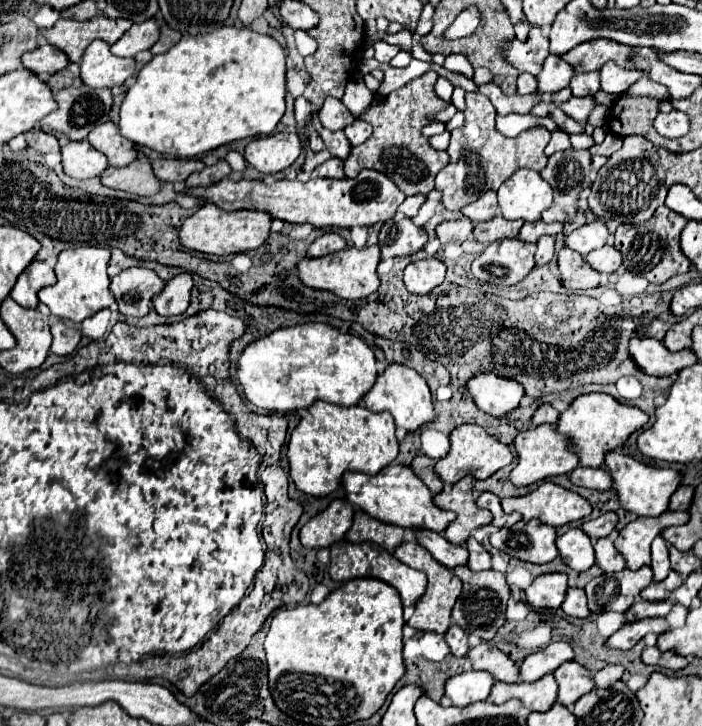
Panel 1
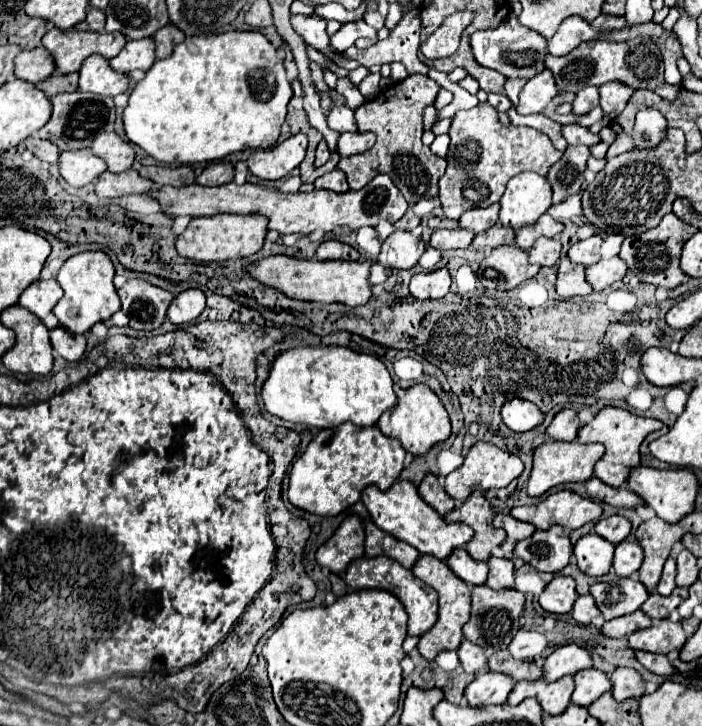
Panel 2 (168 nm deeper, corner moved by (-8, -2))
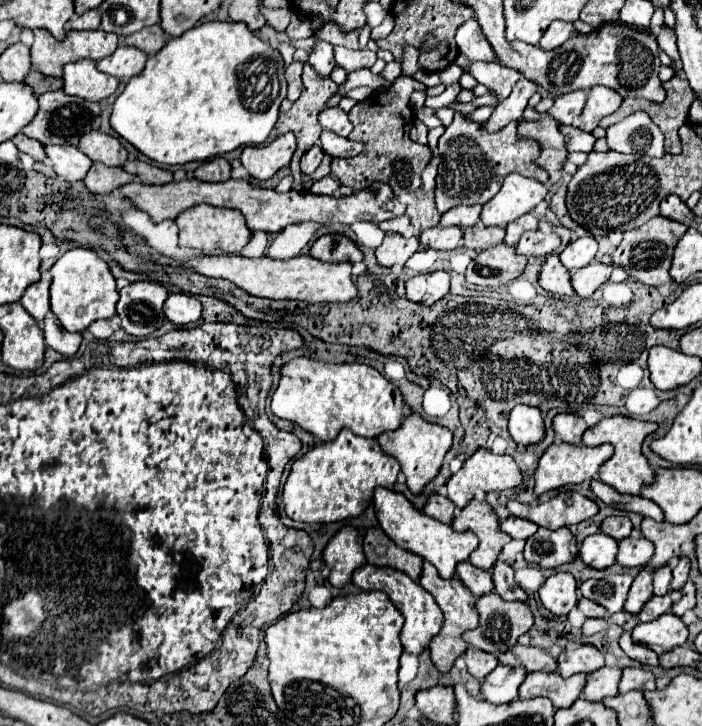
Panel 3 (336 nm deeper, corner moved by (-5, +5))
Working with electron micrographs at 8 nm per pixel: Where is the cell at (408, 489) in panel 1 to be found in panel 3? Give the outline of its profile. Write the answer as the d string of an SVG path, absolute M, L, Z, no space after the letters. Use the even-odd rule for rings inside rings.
M378 488L374 492L374 510L376 518L386 532L386 536L400 548L418 554L420 558L428 560L436 566L440 578L448 580L456 576L456 566L460 562L466 562L470 554L478 548L478 540L472 532L456 532L448 524L440 524L438 520L432 520L424 512L418 512L402 494L392 492L388 488Z

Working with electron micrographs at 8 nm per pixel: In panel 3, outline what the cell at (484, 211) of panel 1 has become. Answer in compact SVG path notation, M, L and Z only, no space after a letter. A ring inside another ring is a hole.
M456 206L440 216L440 226L474 226L480 220L480 206Z

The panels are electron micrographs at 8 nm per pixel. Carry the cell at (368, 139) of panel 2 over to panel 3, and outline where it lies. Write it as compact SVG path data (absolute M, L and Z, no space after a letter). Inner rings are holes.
M328 130L320 134L320 148L324 154L332 158L352 158L362 150L360 142L352 142L348 138L340 138Z

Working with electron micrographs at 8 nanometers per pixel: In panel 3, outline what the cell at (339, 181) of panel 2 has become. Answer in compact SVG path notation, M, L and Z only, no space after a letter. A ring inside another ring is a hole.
M326 176L326 178L318 180L318 182L314 182L312 188L310 188L310 192L322 194L322 196L336 196L336 198L342 196L342 194L340 194L340 184L338 184L338 180L334 180L332 176Z

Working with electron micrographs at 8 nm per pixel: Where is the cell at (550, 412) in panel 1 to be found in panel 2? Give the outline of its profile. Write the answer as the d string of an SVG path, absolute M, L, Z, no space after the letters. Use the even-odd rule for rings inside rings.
M561 409L551 425L547 427L547 439L555 439L555 441L573 441L577 437L577 429L579 429L579 419L577 413L573 409Z

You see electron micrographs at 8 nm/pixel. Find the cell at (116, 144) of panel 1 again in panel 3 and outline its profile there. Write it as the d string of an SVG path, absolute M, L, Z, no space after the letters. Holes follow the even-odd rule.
M92 130L82 136L78 150L82 150L90 160L106 166L122 166L126 162L126 148L120 144L120 140L100 130Z

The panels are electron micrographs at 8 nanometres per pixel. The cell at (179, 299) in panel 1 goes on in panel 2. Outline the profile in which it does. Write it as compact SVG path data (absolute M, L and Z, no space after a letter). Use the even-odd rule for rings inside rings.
M187 289L175 295L171 307L167 309L167 319L175 325L187 325L199 317L205 309L205 293L201 289Z

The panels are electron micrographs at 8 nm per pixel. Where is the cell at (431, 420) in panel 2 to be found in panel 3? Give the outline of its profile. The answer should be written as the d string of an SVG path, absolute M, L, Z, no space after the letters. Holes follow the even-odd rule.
M410 414L410 416L406 416L400 430L380 434L378 442L380 442L380 448L384 454L394 456L400 462L402 472L406 476L406 486L410 488L412 494L418 496L438 476L438 472L442 468L442 460L452 446L452 432L448 432L446 428L440 428L438 424L428 424L418 414Z

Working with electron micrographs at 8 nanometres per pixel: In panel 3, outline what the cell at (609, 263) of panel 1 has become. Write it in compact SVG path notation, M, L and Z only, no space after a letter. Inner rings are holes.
M594 262L594 264L588 264L580 270L576 270L572 274L572 288L574 288L576 296L590 298L604 282L608 282L610 272L612 272L612 266L602 264L602 262Z

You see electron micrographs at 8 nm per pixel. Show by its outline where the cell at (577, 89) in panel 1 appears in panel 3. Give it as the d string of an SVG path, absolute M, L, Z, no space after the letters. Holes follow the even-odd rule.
M570 92L570 94L562 94L556 96L552 108L548 110L548 114L558 122L558 124L574 124L576 118L580 116L582 108L586 104L586 92Z

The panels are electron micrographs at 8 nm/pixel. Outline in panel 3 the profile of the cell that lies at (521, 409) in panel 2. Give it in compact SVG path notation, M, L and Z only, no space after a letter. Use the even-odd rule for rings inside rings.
M516 406L510 412L510 434L516 444L520 446L530 446L538 444L544 438L544 420L538 408L532 406Z

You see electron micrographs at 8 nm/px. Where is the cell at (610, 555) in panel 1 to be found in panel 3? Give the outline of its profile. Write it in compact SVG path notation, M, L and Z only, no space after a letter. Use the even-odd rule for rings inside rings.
M624 538L620 540L620 550L616 556L616 562L622 566L644 566L650 562L654 554L654 546L646 538Z

